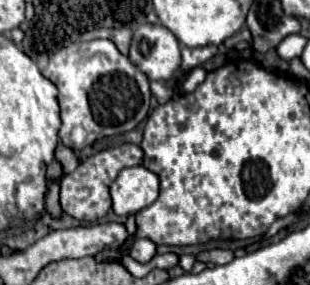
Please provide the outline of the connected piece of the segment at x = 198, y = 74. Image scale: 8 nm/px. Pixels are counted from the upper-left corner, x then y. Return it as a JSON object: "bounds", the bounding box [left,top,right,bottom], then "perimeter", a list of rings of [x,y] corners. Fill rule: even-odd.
{"bounds":[181,67,207,93],"perimeter":[[[195,67],[195,69],[191,71],[191,75],[187,77],[187,81],[181,85],[181,91],[183,91],[183,93],[193,91],[193,89],[195,89],[203,79],[205,79],[205,75],[207,75],[207,73],[205,73],[203,67]]]}

